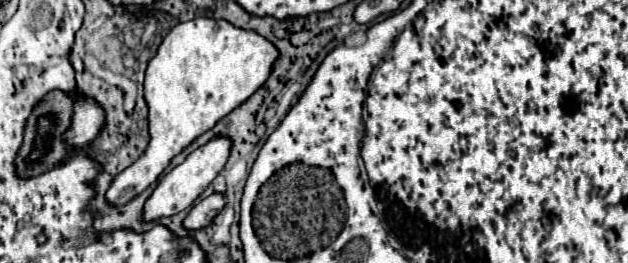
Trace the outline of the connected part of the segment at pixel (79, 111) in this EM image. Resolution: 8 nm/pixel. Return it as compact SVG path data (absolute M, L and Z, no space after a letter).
M87 99L75 105L75 117L71 129L65 133L65 139L71 145L85 145L95 139L97 131L103 127L103 109Z

